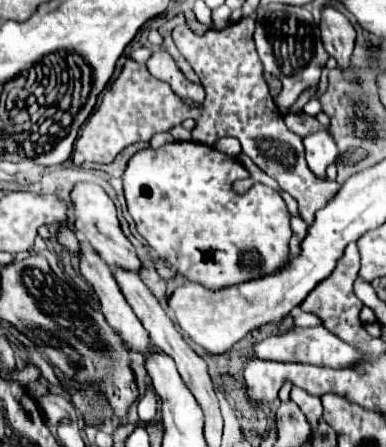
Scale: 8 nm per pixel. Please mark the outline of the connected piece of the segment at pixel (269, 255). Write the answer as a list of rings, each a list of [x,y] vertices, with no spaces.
[[[175,141],[157,151],[147,147],[135,153],[123,173],[123,189],[137,231],[151,249],[189,281],[217,291],[277,273],[291,261],[291,213],[283,197],[263,183],[255,183],[247,193],[235,193],[233,183],[245,177],[249,171],[237,159],[203,143]]]

